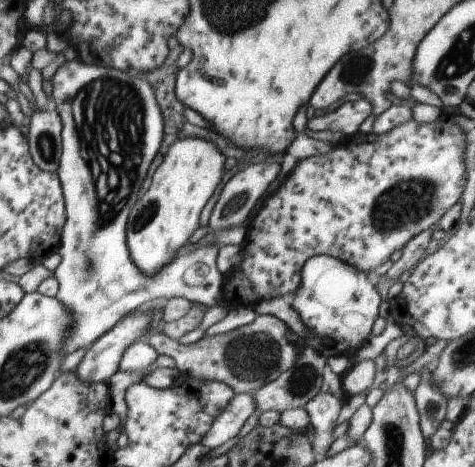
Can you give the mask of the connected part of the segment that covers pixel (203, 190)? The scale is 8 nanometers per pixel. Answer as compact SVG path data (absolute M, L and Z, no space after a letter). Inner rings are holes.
M191 135L178 138L166 150L164 159L154 170L147 192L144 195L140 195L139 200L133 205L126 224L127 246L130 250L131 258L134 265L137 265L145 274L155 274L168 262L174 261L175 252L190 240L191 234L200 226L199 216L201 216L201 210L205 208L205 204L213 196L217 184L221 182L225 160L225 154L209 139L195 138L195 136Z

